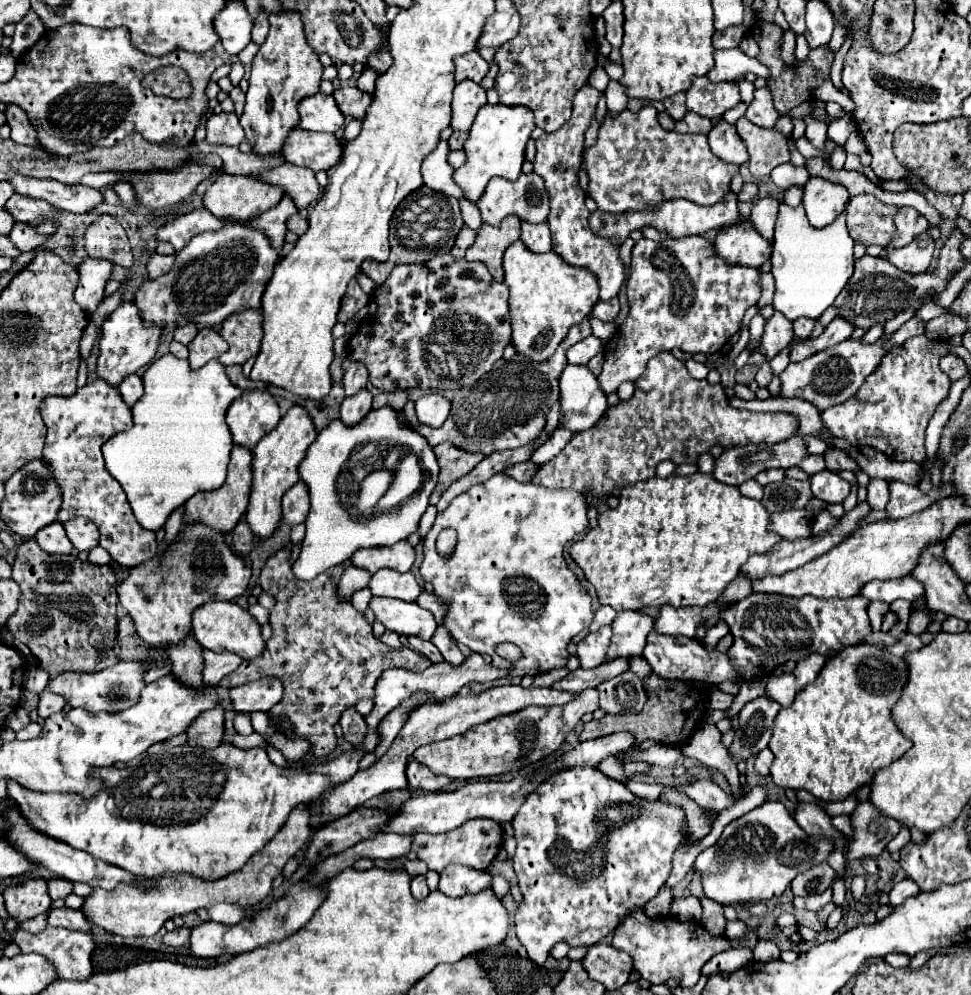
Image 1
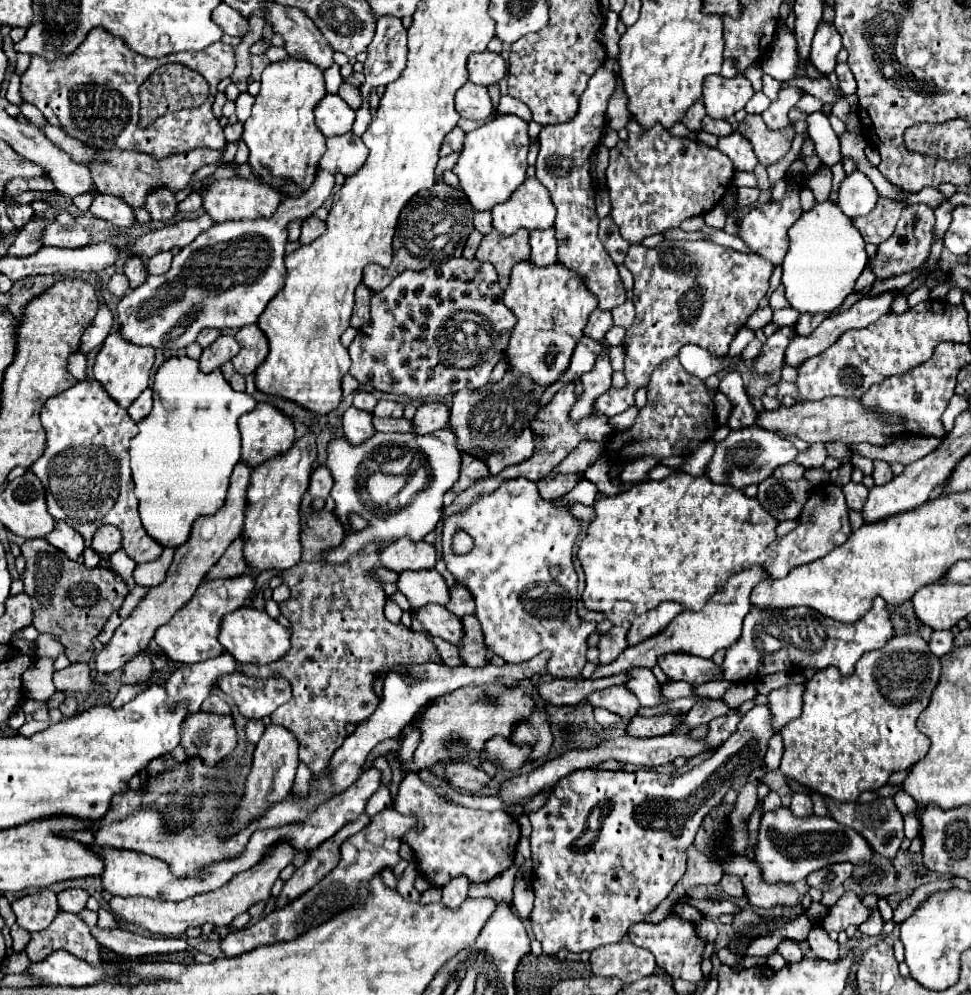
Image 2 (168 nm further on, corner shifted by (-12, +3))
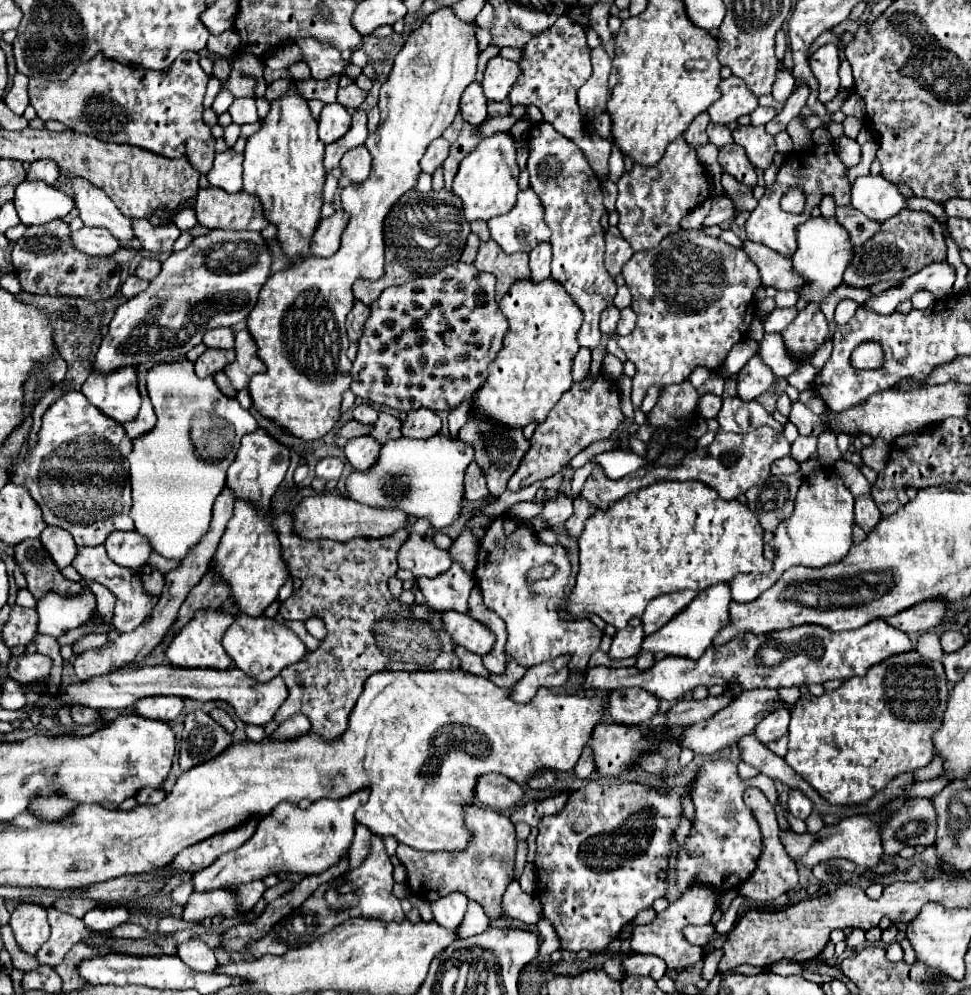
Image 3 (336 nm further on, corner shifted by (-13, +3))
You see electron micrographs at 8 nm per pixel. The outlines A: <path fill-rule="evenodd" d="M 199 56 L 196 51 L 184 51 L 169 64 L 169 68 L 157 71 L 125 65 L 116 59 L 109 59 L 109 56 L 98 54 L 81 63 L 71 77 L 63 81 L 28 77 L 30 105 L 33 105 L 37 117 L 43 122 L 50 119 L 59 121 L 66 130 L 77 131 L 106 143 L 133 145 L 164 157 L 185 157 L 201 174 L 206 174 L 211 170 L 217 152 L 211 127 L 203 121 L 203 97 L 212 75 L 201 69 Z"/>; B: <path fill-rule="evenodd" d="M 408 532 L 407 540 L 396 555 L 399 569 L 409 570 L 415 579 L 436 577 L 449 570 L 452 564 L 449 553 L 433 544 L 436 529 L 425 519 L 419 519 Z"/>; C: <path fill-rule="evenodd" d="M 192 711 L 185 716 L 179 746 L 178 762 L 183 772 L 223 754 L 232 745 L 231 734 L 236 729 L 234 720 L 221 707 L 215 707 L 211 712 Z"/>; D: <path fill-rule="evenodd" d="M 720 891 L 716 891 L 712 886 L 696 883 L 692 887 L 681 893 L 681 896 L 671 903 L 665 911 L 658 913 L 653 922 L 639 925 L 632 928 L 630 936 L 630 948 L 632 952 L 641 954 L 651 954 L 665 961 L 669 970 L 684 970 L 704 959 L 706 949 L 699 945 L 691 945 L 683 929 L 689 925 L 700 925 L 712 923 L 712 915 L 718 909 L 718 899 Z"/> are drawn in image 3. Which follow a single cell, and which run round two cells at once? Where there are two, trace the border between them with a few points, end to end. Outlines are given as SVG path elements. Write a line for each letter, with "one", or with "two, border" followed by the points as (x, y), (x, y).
A: one
B: one
C: two, border (208, 712), (211, 717), (231, 733)
D: one

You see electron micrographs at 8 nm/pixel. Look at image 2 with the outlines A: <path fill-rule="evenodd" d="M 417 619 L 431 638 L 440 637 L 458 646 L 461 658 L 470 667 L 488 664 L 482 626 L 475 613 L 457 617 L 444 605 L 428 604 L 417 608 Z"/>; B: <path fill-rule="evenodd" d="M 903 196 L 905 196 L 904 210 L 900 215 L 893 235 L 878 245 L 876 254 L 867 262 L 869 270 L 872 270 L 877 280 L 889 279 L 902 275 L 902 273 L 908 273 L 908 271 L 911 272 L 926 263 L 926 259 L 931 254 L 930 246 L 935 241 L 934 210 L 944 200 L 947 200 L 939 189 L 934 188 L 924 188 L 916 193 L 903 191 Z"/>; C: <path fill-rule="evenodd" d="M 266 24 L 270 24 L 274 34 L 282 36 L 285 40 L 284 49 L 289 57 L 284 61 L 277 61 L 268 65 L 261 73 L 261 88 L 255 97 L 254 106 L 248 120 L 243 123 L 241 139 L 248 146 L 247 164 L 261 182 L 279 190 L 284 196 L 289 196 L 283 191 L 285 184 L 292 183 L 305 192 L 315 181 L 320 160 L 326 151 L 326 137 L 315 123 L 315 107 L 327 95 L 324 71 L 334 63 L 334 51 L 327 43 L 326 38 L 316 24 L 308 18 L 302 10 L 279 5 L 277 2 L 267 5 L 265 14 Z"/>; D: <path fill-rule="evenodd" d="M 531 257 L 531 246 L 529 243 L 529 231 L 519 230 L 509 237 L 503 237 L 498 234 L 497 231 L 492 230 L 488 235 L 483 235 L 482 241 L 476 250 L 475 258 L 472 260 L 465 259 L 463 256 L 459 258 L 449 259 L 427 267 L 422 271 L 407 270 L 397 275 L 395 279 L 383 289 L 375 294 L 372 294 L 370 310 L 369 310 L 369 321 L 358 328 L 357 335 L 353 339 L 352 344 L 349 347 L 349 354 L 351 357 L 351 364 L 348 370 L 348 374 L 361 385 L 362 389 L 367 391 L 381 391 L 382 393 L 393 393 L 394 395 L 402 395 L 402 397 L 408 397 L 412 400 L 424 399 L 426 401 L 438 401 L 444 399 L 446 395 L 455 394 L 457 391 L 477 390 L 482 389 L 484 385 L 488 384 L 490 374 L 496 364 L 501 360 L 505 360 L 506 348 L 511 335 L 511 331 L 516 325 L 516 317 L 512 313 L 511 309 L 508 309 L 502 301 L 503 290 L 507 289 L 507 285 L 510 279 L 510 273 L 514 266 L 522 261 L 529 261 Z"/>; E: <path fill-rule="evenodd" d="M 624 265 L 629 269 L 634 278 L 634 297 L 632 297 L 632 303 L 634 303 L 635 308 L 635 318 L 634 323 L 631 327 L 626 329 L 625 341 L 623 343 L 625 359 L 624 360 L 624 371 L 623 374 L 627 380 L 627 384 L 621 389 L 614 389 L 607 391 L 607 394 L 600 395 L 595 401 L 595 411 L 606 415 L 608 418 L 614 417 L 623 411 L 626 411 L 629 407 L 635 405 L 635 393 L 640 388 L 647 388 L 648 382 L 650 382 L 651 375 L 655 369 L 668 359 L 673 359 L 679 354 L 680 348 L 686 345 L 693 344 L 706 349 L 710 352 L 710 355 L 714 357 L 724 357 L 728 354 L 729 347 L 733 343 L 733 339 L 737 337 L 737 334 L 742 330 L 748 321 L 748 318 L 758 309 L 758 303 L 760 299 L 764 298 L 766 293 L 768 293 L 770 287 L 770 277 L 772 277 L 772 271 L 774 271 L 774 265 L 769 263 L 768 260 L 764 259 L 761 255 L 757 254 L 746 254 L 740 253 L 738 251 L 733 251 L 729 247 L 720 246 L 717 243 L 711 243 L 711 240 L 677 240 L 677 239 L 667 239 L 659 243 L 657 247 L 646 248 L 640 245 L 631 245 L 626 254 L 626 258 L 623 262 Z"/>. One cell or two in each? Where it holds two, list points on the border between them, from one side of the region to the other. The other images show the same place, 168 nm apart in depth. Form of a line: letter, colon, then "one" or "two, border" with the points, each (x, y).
A: two, border (461, 617), (463, 636), (458, 645)
B: two, border (905, 206), (922, 203), (927, 204), (933, 210)
C: two, border (289, 57), (307, 59), (323, 72)
D: two, border (474, 258), (491, 264), (495, 269), (498, 285), (503, 289)
E: one

